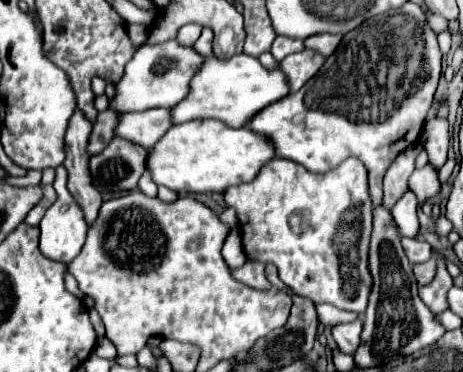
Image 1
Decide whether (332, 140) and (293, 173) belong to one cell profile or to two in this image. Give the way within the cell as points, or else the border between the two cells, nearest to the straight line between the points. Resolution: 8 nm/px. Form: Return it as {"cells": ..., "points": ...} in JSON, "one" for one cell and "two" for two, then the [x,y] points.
{"cells":"two","points":[[277,157],[293,160],[304,166],[306,170],[315,173],[329,172],[351,157],[357,158],[364,165]]}

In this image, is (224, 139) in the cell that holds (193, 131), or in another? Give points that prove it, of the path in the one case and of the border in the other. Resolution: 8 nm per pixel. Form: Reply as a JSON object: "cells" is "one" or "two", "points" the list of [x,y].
{"cells":"one","points":[[209,137]]}

